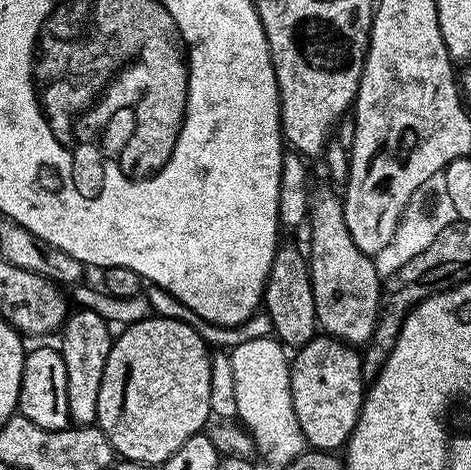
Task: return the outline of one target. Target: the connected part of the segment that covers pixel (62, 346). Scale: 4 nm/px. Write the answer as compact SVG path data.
M84 308L81 312L73 311L69 315L59 336L58 351L66 362L66 400L70 405L71 423L76 426L95 425L102 370L106 370L106 358L112 349L114 332L108 329L107 322L94 309Z

